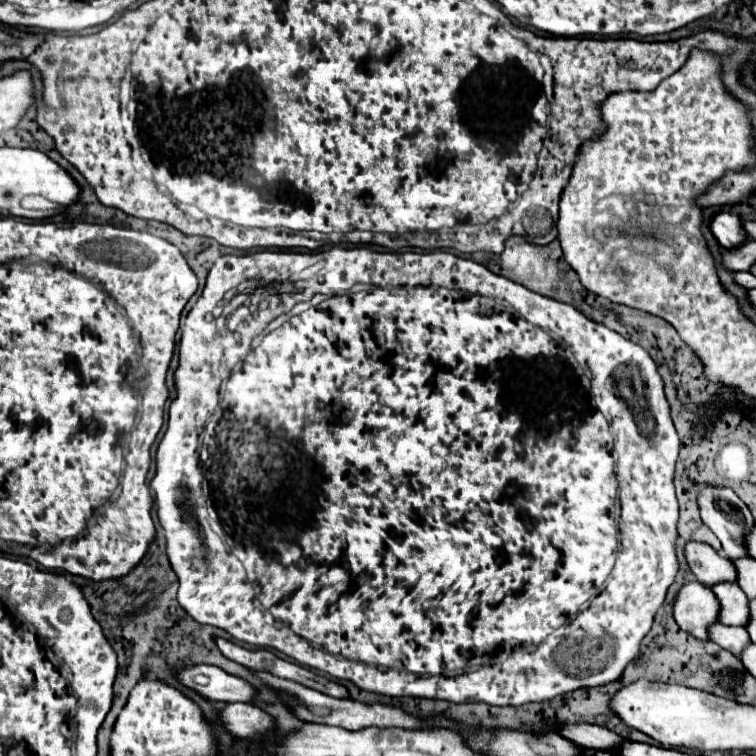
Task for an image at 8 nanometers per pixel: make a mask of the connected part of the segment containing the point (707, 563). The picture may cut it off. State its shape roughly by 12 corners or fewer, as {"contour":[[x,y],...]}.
{"contour":[[689,540],[685,560],[697,582],[737,580],[733,564],[709,544]]}

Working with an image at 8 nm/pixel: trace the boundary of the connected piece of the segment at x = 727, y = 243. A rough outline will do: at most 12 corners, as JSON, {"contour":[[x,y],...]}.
{"contour":[[719,212],[709,222],[723,248],[745,242],[741,218]]}

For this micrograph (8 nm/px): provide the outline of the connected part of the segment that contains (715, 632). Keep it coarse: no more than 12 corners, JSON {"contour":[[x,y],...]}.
{"contour":[[715,622],[707,628],[709,640],[741,656],[749,644],[743,626]]}

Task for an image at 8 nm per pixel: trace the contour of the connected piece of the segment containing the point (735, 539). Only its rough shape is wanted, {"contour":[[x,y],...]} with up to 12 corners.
{"contour":[[731,488],[697,494],[703,524],[727,556],[747,556],[741,534],[755,520]]}

